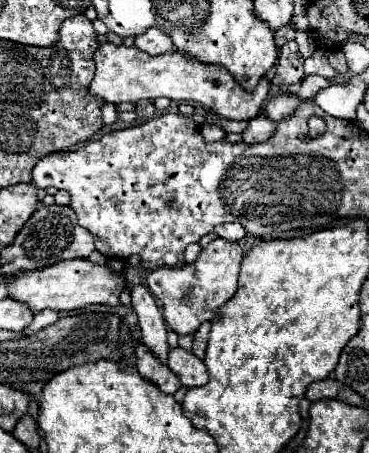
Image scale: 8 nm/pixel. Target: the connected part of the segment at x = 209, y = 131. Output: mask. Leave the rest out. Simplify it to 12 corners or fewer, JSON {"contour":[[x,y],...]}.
{"contour":[[216,125],[200,129],[206,143],[224,139],[224,133]]}

